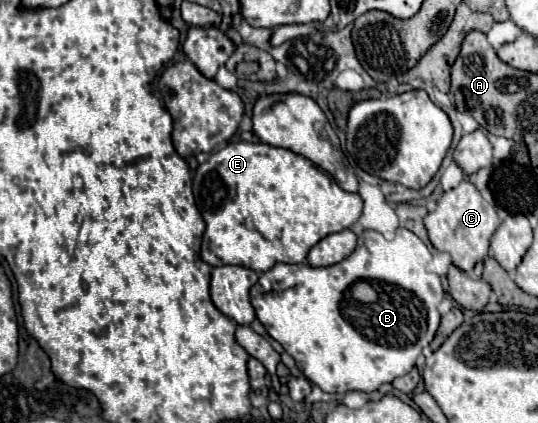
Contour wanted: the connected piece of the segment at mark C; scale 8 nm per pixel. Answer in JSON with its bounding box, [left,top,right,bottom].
[424,182,500,272]

